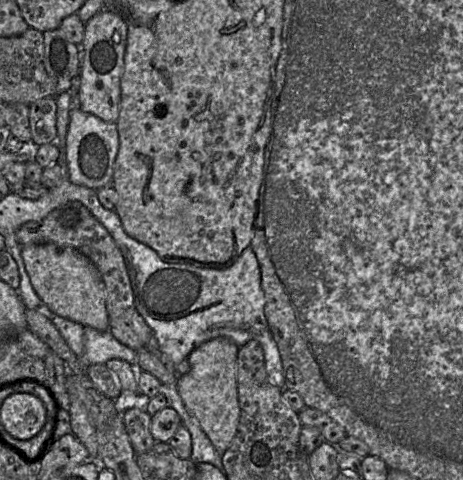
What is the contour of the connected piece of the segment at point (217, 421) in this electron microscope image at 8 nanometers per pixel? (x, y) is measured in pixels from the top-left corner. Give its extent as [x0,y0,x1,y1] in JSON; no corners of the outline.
[176,337,240,455]

